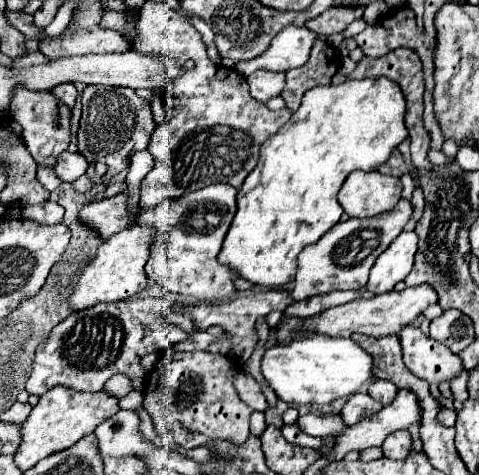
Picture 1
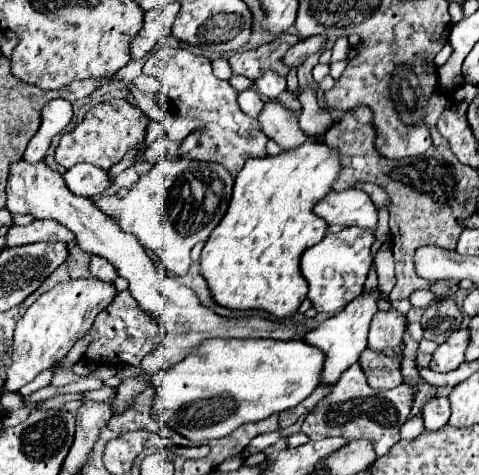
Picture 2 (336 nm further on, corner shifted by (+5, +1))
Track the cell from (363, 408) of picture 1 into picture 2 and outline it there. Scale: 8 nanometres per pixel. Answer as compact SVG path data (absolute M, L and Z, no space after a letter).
M353 364L341 374L333 392L307 414L303 422L303 434L307 434L311 440L321 440L327 436L343 436L351 440L369 438L375 444L377 456L381 456L399 440L399 428L409 418L411 404L413 390L409 384L401 384L391 390L373 390L367 386L361 366Z

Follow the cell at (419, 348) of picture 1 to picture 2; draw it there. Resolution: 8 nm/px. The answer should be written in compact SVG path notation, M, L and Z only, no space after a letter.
M397 310L375 314L369 330L369 348L375 352L401 350L405 328L407 328L407 316Z

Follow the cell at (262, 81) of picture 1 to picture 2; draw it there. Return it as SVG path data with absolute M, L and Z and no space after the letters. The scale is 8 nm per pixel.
M275 100L265 102L263 110L257 116L257 122L261 130L265 130L265 134L273 138L283 150L289 150L289 146L293 148L305 142L305 134L297 124L297 116L293 116L291 110L287 110Z

